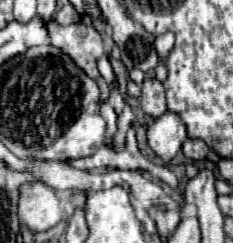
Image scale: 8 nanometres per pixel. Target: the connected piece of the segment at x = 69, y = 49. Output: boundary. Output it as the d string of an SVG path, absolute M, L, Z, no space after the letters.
M54 19L48 23L48 35L50 43L64 51L90 79L94 79L100 87L100 99L108 99L108 85L102 79L96 63L104 55L102 49L102 37L94 27L88 27L84 23L76 25L58 25Z

